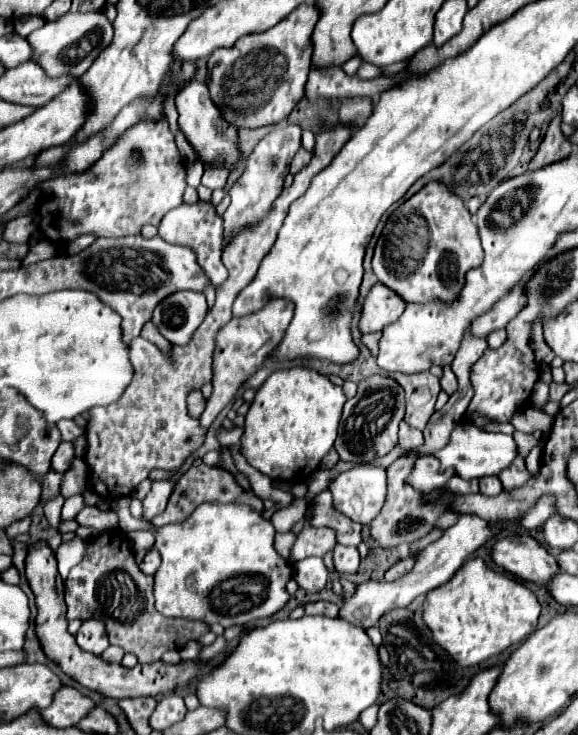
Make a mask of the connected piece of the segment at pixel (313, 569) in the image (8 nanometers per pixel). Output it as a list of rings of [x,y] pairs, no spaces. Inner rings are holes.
[[[305,558],[293,564],[293,578],[307,592],[319,592],[329,582],[329,570],[323,564],[323,558]]]

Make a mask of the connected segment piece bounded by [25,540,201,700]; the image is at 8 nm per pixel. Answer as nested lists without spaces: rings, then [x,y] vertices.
[[[31,542],[27,560],[25,560],[25,576],[29,580],[29,586],[35,594],[37,602],[37,636],[41,640],[43,652],[55,660],[63,672],[67,672],[71,678],[75,678],[85,688],[97,690],[109,698],[135,698],[135,696],[159,696],[169,694],[177,690],[179,686],[187,686],[199,676],[201,662],[199,660],[181,660],[179,664],[165,664],[165,662],[153,662],[153,664],[137,664],[135,668],[125,668],[123,664],[109,664],[101,656],[93,656],[85,650],[81,650],[75,642],[75,638],[67,632],[67,618],[65,618],[65,602],[63,602],[63,588],[57,588],[59,572],[57,572],[57,560],[55,552],[47,542]]]

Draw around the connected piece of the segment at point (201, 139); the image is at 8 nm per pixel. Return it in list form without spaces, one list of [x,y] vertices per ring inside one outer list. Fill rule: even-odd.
[[[197,78],[189,80],[189,84],[183,84],[177,90],[175,104],[177,104],[177,112],[179,112],[179,128],[189,138],[191,146],[199,154],[199,160],[203,164],[207,164],[207,162],[213,162],[215,158],[223,156],[225,162],[229,164],[229,168],[233,170],[235,164],[239,162],[239,156],[241,156],[241,152],[237,150],[237,128],[227,124],[225,120],[221,120],[221,112],[211,102],[207,86],[201,84]]]

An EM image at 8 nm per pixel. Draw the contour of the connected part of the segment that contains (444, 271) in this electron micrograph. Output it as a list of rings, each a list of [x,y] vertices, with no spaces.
[[[431,180],[427,182],[417,194],[413,194],[405,204],[399,206],[397,214],[401,214],[403,218],[407,218],[405,222],[417,222],[417,224],[423,224],[421,220],[425,220],[425,230],[423,232],[417,232],[415,236],[407,236],[407,234],[387,234],[385,240],[389,240],[389,244],[393,246],[391,250],[375,250],[375,256],[373,256],[373,272],[375,276],[379,278],[381,284],[389,286],[391,290],[395,290],[405,302],[431,302],[435,298],[439,300],[453,300],[459,290],[463,288],[465,284],[465,274],[469,268],[475,268],[481,264],[481,258],[483,258],[483,248],[481,248],[481,242],[479,242],[479,236],[477,236],[477,226],[473,224],[471,220],[471,214],[469,210],[465,208],[465,202],[459,198],[459,196],[453,196],[453,192],[449,192],[445,188],[445,184],[437,184],[437,180]]]

